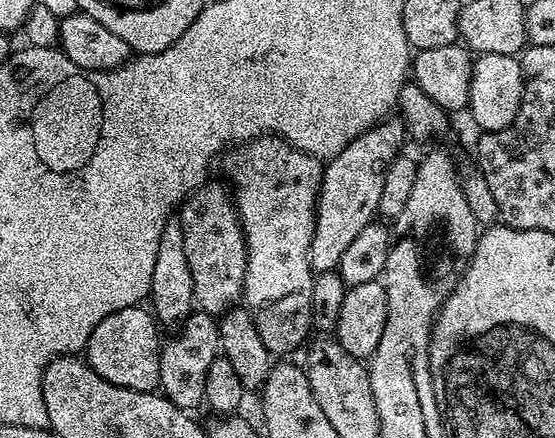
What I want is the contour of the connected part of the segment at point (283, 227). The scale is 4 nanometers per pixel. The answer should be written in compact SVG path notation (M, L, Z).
M262 134L259 138L250 138L242 146L228 149L222 155L221 166L222 162L222 177L233 191L235 211L239 214L239 223L243 225L247 245L242 299L254 318L254 327L267 350L272 355L285 356L288 355L285 353L295 349L304 340L304 332L311 323L315 275L311 268L311 241L315 231L315 209L319 203L324 163L289 144L278 134Z

